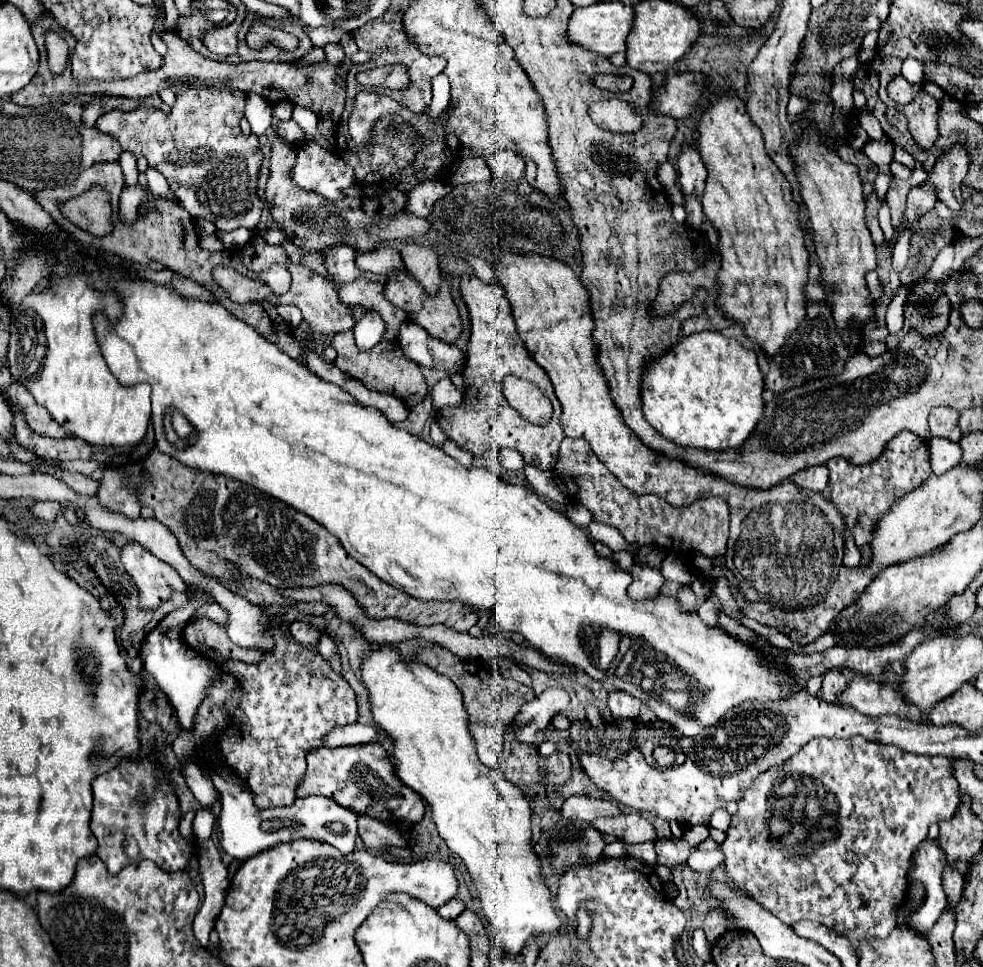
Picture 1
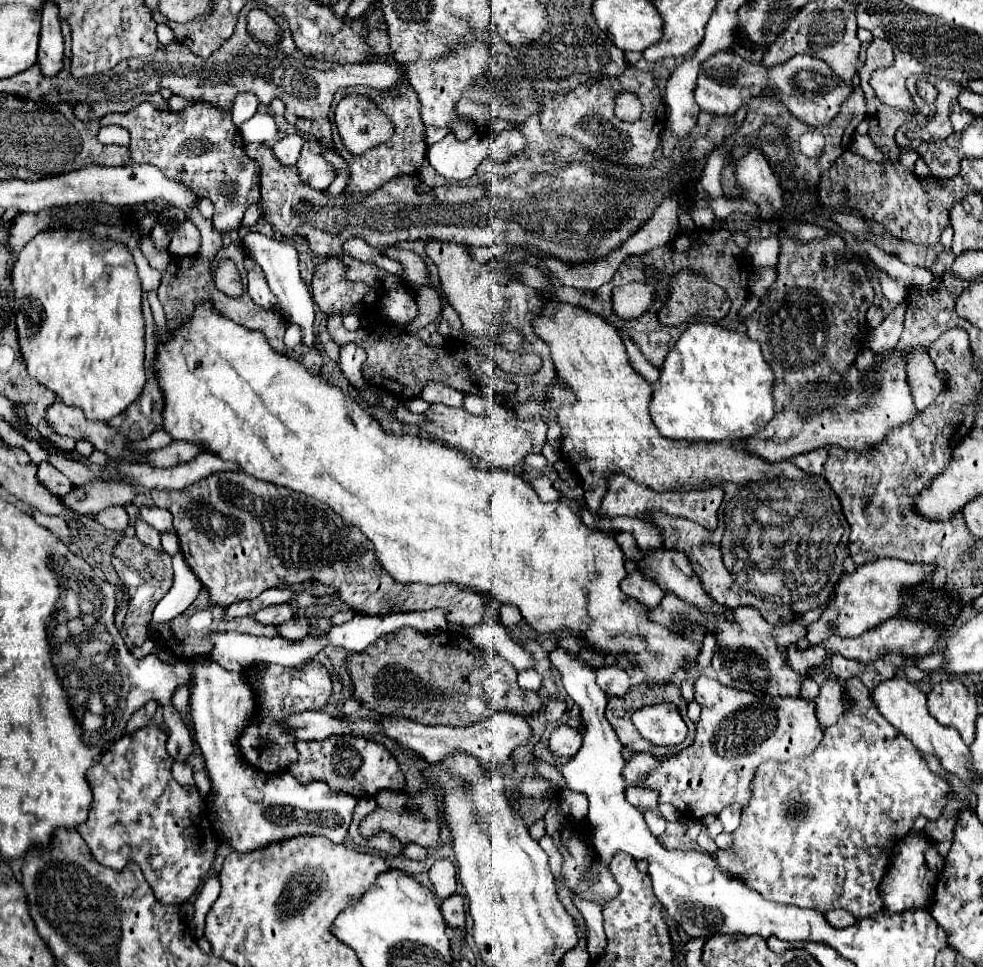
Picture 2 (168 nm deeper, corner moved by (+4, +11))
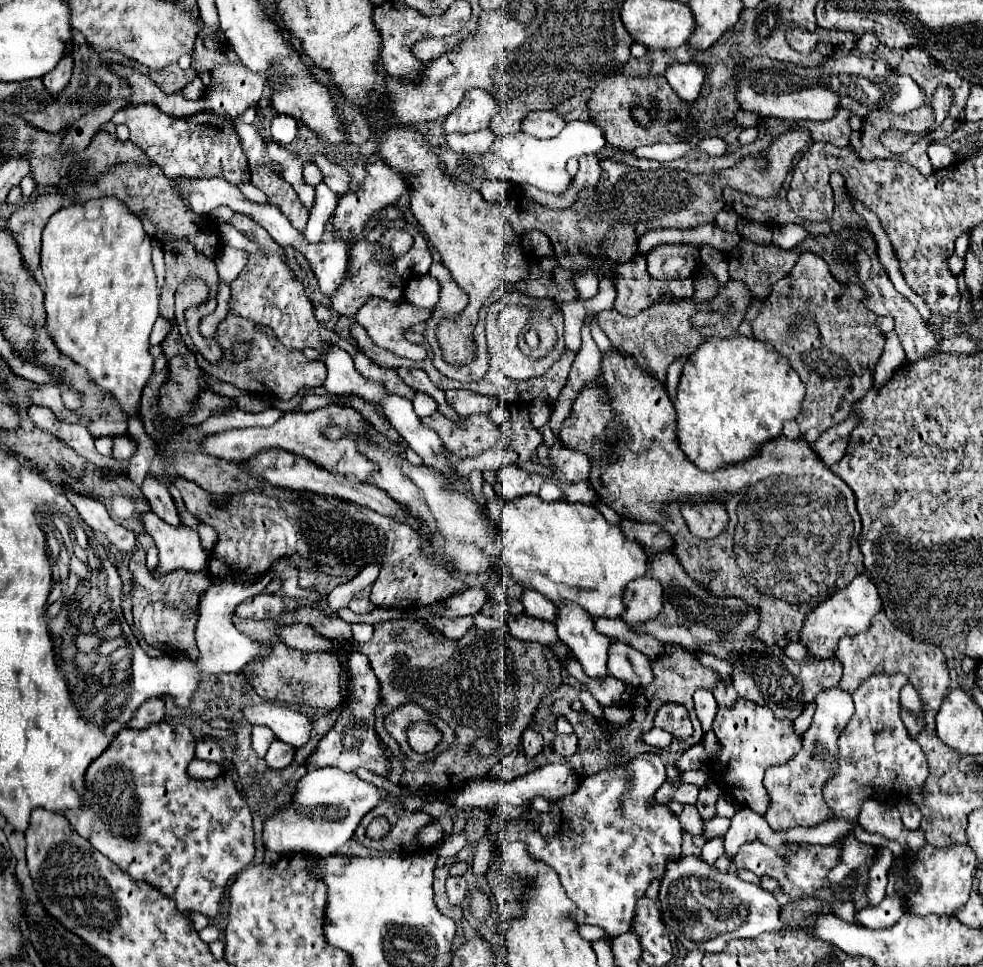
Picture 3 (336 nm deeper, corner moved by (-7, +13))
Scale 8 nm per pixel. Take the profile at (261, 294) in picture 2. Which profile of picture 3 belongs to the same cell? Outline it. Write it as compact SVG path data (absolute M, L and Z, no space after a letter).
M224 246L222 252L220 252L218 258L216 258L216 266L218 266L220 278L222 278L226 284L230 284L245 268L248 263L248 256L249 254L244 252L244 250L236 250L236 248Z

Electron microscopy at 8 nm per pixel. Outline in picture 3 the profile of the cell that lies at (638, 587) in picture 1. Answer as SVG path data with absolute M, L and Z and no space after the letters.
M648 574L644 578L630 582L622 598L626 610L620 618L632 628L650 618L656 618L662 610L662 586L658 584L658 580L650 578Z

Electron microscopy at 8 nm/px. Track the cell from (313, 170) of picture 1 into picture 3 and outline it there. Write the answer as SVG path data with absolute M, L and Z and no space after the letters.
M316 154L316 156L314 156L314 164L322 170L324 182L326 182L326 186L328 186L334 194L342 196L342 194L348 192L350 176L348 176L348 172L346 172L340 164L328 162L328 158L326 158L324 154Z

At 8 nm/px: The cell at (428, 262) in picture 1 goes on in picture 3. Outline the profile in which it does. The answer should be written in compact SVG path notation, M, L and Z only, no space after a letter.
M368 298L368 300L358 308L358 312L356 312L356 322L362 324L362 326L368 330L370 338L372 338L378 346L382 346L382 348L386 348L386 350L390 350L390 352L394 352L395 355L402 358L424 360L427 355L425 348L422 345L412 344L404 340L404 332L406 332L408 328L416 326L416 324L426 322L426 320L430 318L430 314L432 314L432 310L422 310L422 308L415 307L408 303L405 299L390 302L384 300L384 298Z

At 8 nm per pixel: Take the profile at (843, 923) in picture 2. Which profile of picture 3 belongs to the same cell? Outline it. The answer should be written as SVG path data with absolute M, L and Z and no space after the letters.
M886 896L880 906L874 908L866 908L860 910L856 914L856 918L862 922L862 926L866 928L874 928L874 930L882 930L882 928L890 928L894 926L894 922L898 922L898 918L904 914L904 902L902 898L890 898Z

